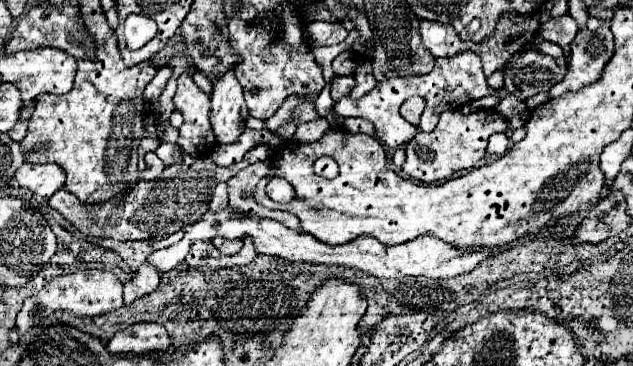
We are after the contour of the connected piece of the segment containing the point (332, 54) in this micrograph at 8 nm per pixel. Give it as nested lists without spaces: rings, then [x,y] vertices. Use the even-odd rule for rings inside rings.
[[[352,30],[348,34],[347,38],[341,44],[312,49],[315,60],[322,66],[323,77],[327,83],[335,76],[332,69],[334,58],[341,52],[348,50],[351,44],[359,37],[359,33],[356,30]]]

